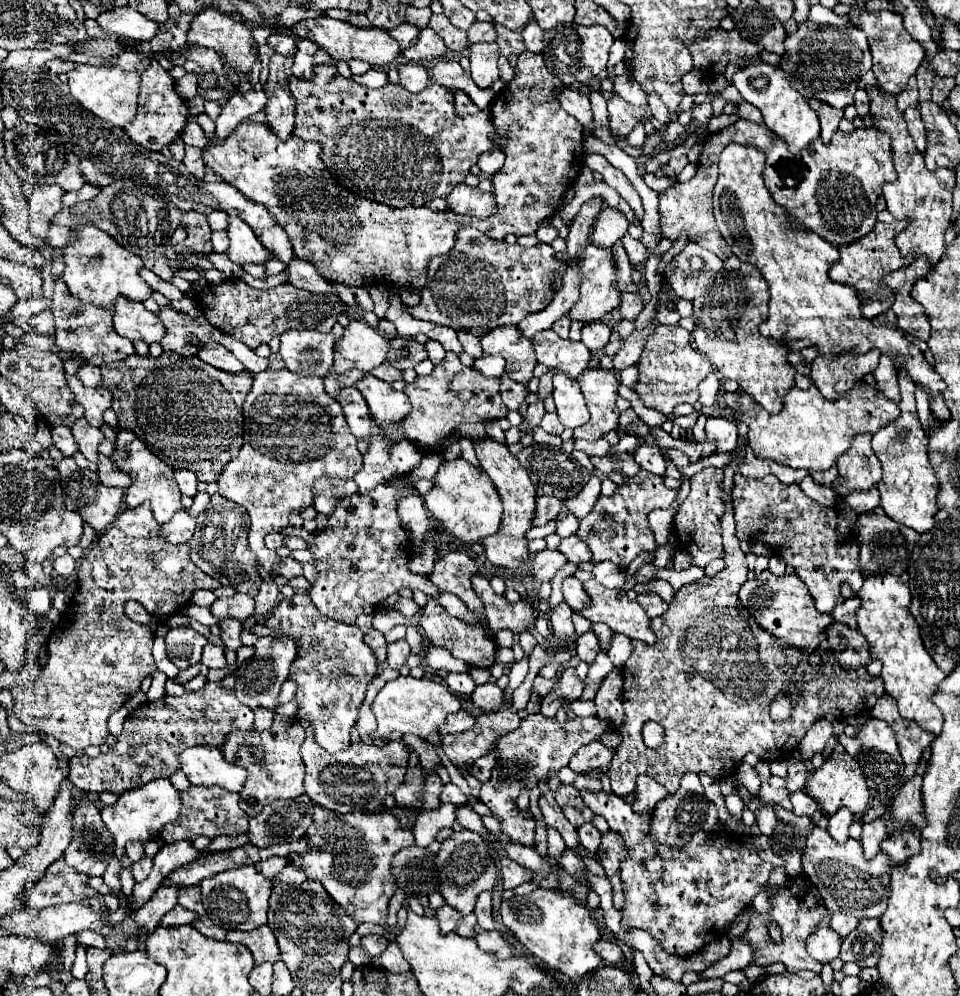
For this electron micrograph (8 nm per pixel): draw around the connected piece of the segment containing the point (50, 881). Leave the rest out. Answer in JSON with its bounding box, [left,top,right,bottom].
[22,858,108,914]

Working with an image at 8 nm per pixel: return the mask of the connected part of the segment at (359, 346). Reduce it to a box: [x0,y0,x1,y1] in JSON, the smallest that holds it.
[330,320,390,374]

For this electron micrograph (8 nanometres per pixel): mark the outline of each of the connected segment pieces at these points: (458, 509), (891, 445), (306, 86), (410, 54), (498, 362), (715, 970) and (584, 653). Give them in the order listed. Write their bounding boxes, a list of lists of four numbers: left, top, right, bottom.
[[424,458,502,542],[872,368,940,532],[288,60,496,208],[402,28,446,62],[474,356,504,378],[702,936,754,978],[574,630,598,664]]

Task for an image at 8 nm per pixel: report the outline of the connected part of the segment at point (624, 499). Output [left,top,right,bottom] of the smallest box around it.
[578,470,676,568]

